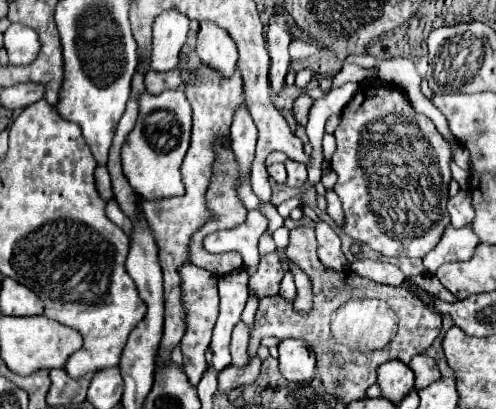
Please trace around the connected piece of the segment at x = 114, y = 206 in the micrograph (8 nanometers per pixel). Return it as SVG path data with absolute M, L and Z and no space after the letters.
M114 198L108 200L108 204L106 204L106 216L108 216L114 224L118 224L118 226L126 232L126 236L132 234L132 220L120 210L120 206L118 206L118 202L116 202Z

